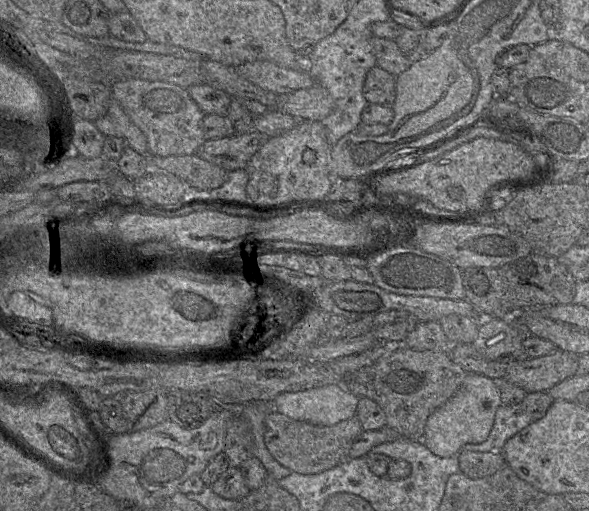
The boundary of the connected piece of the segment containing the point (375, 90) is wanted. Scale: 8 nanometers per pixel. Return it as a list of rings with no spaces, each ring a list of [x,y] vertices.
[[[378,65],[372,67],[365,77],[363,95],[368,103],[392,106],[396,97],[396,77]]]

